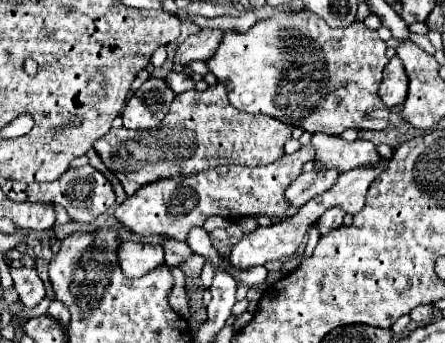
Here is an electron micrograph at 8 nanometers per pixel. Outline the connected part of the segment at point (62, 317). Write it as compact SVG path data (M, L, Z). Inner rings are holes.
M53 301L47 313L49 313L53 319L61 321L63 325L69 323L69 307L65 307L65 303L61 303L61 301Z

